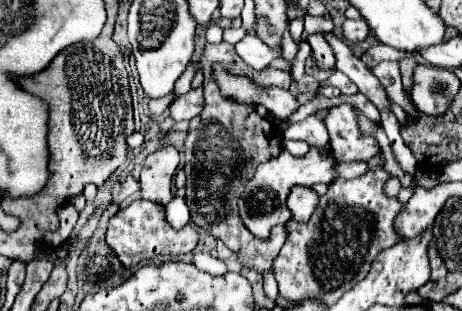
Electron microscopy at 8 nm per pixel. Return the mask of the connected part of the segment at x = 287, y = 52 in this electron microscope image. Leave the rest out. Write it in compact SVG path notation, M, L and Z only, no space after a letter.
M289 30L283 34L283 42L281 42L281 48L283 48L283 58L285 60L289 60L289 62L293 62L293 58L297 56L297 44L293 42L293 38L289 36Z

